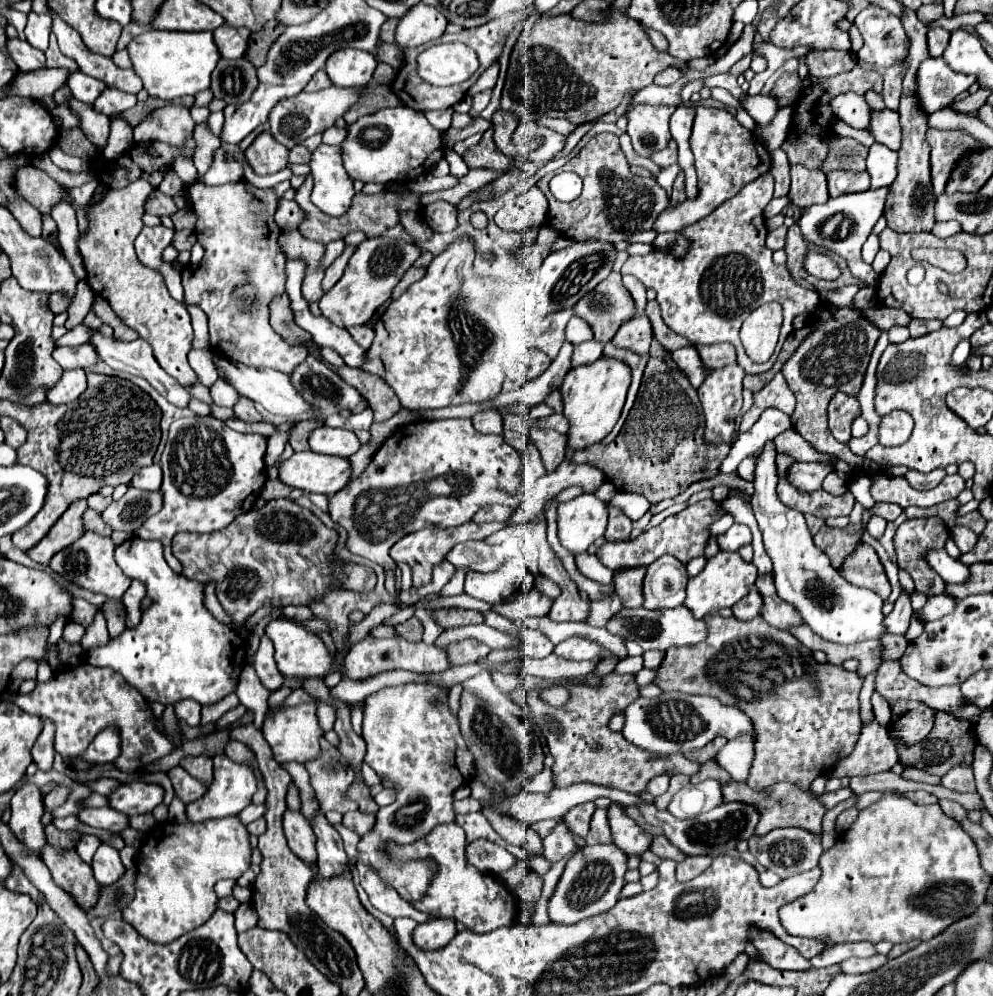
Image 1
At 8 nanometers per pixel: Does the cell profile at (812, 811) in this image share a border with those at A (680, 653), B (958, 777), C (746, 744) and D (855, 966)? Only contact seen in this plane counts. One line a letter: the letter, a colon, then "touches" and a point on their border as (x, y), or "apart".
A: touches (774, 785)
B: apart
C: touches (739, 781)
D: apart

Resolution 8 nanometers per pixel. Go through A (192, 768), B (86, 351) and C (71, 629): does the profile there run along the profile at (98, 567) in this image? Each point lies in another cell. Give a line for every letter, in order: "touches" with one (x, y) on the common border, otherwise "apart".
A: apart
B: apart
C: apart

